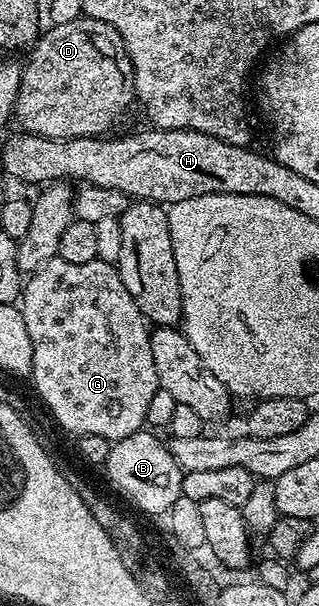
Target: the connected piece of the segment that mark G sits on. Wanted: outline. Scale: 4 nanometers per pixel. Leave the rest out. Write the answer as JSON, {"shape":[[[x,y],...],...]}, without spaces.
{"shape":[[[55,257],[38,273],[26,278],[21,289],[21,308],[29,343],[33,343],[29,381],[35,384],[40,399],[61,428],[79,437],[101,435],[101,439],[114,443],[140,432],[146,421],[148,424],[151,404],[161,393],[157,367],[153,367],[151,329],[137,303],[133,303],[133,295],[121,283],[115,265],[101,260],[65,263],[65,259]]]}

